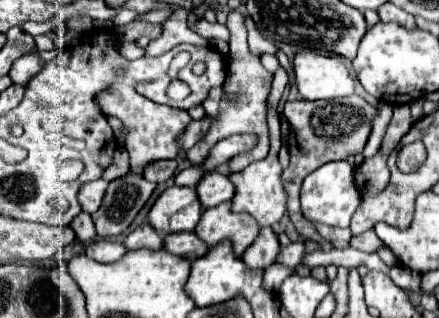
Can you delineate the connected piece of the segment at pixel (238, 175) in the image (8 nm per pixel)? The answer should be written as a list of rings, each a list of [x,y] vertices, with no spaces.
[[[272,108],[267,110],[267,122],[269,127],[269,136],[272,137],[270,142],[269,156],[261,162],[253,162],[249,164],[245,170],[235,172],[229,176],[229,180],[235,186],[235,196],[231,200],[231,210],[233,212],[247,212],[251,214],[259,226],[273,226],[275,222],[281,220],[281,216],[285,214],[287,206],[285,206],[285,190],[281,184],[281,166],[279,166],[278,151],[281,147],[281,130],[279,113]]]

